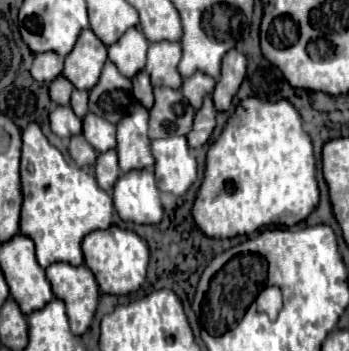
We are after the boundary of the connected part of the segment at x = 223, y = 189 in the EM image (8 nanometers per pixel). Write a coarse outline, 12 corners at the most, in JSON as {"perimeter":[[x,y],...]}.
{"perimeter":[[243,99],[193,205],[213,239],[319,205],[299,111]]}

